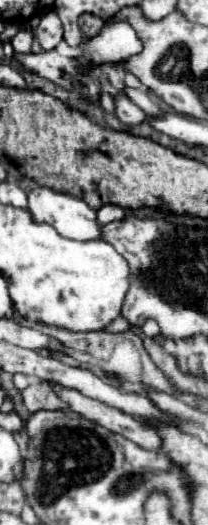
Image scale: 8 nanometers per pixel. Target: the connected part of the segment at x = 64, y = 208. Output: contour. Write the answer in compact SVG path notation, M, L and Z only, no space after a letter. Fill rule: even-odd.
M37 187L29 193L29 207L33 221L47 223L67 239L95 241L101 239L101 225L97 223L97 211L85 201L53 191L49 187Z

